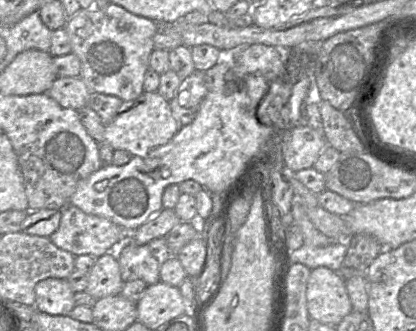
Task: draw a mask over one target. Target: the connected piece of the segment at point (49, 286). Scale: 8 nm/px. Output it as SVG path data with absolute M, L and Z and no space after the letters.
M47 278L35 286L34 307L50 315L69 315L75 307L74 294L67 279Z

